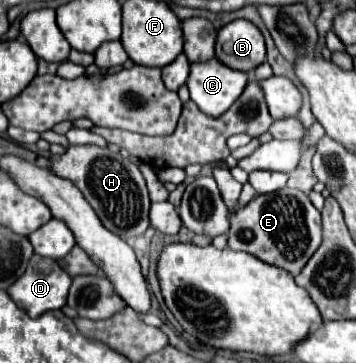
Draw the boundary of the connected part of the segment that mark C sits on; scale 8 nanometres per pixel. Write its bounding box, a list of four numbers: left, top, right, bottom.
[187,58,247,116]

